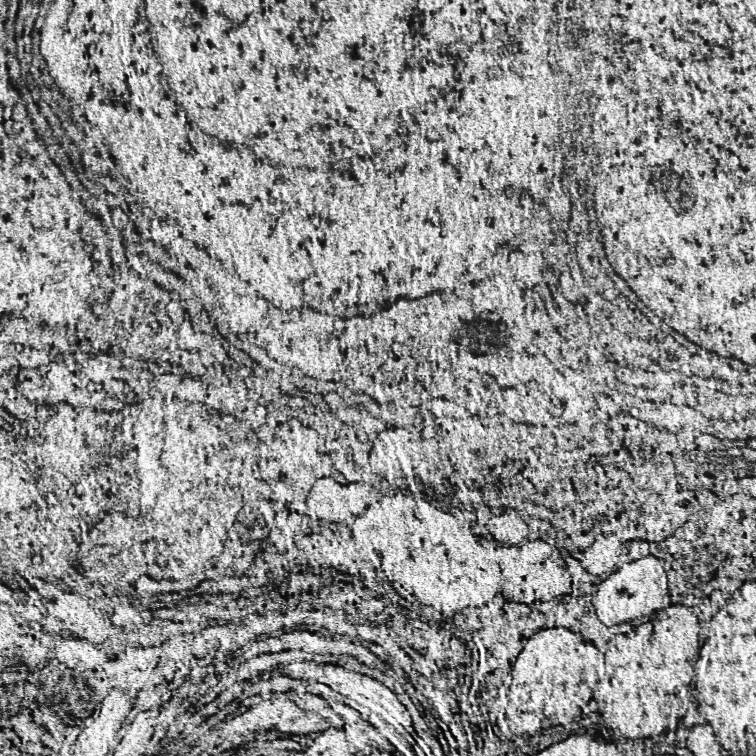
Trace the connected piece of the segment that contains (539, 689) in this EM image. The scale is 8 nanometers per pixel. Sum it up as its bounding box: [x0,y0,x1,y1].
[504,628,612,734]

